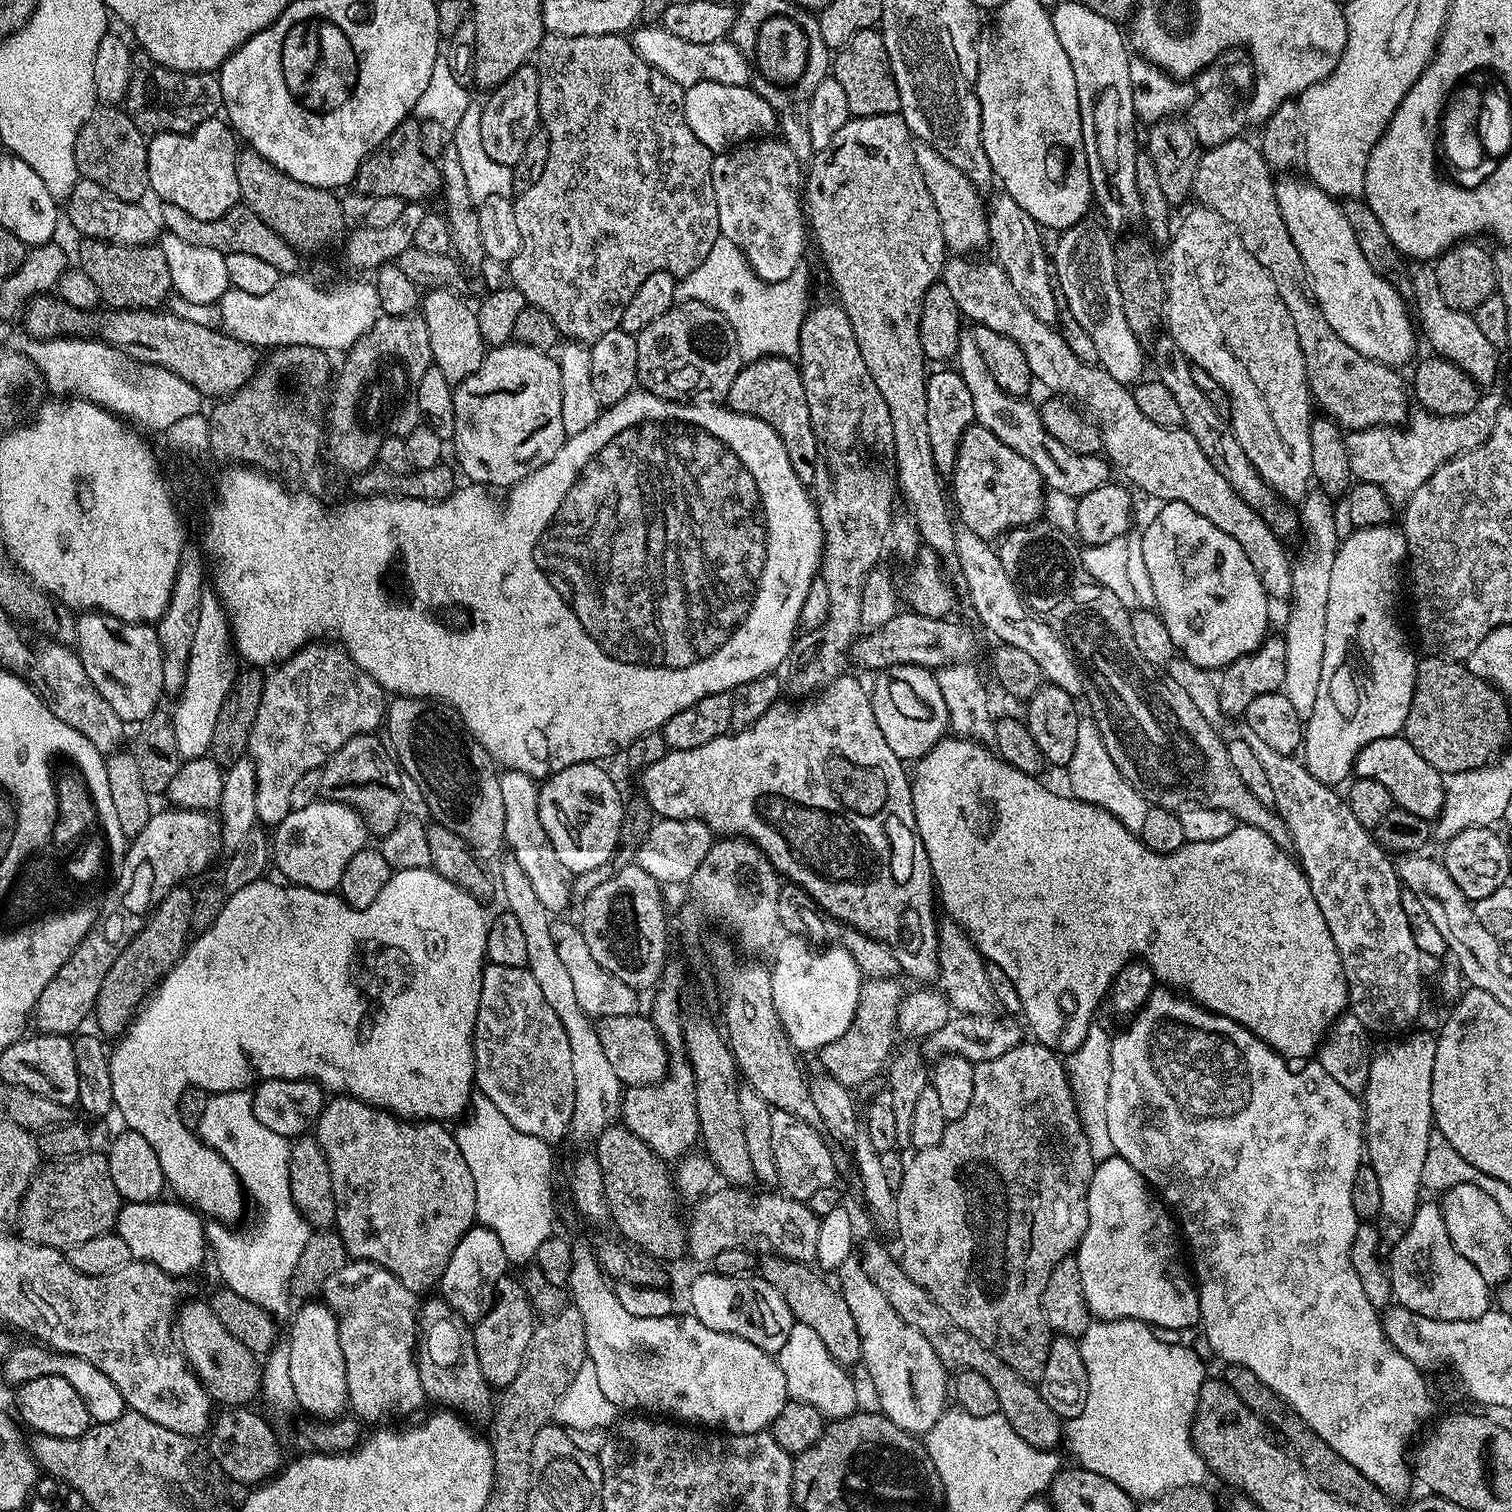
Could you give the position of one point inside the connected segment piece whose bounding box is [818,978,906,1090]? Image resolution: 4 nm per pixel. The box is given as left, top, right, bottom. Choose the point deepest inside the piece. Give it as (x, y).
(865, 1049)

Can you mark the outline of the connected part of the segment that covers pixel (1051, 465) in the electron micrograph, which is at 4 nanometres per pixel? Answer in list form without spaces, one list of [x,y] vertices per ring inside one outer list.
[[[971,334],[961,335],[958,342],[958,350],[954,357],[955,371],[960,373],[962,382],[966,382],[966,387],[974,397],[974,414],[976,423],[981,424],[998,442],[1006,442],[1010,450],[1018,450],[1026,462],[1038,470],[1038,474],[1044,480],[1049,489],[1061,492],[1064,496],[1078,498],[1082,494],[1090,494],[1090,490],[1098,490],[1098,486],[1109,483],[1110,464],[1103,455],[1097,454],[1087,456],[1086,454],[1074,454],[1058,442],[1047,432],[1046,426],[1042,426],[1037,405],[1031,404],[1031,399],[1012,396],[990,374],[986,362],[982,362],[982,353],[978,351],[978,346],[974,342]]]

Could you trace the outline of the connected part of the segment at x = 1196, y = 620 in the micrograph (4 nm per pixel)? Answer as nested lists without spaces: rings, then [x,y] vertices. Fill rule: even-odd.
[[[1168,502],[1161,508],[1164,509],[1143,529],[1142,538],[1142,553],[1156,595],[1155,607],[1181,657],[1184,655],[1196,668],[1225,668],[1230,662],[1249,656],[1269,635],[1270,597],[1258,574],[1254,574],[1250,558],[1242,554],[1242,546],[1230,534],[1222,534],[1214,522],[1202,518],[1202,514],[1182,502]]]

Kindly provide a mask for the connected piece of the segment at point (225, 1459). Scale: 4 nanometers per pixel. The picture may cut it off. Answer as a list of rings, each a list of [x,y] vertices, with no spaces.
[[[228,1406],[224,1413],[213,1419],[206,1436],[206,1447],[214,1461],[215,1467],[225,1477],[236,1484],[259,1486],[271,1480],[285,1463],[286,1456],[280,1453],[280,1440],[276,1432],[248,1406]]]

